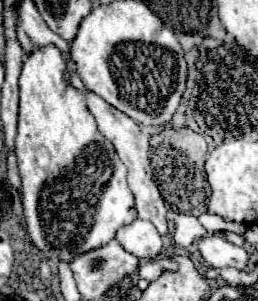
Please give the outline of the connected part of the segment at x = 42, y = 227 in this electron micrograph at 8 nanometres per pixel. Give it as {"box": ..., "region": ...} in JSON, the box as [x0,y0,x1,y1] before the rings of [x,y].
{"box":[16,45,136,261],"region":[[[46,45],[24,57],[20,71],[20,113],[16,135],[16,157],[22,177],[22,205],[32,243],[50,259],[70,261],[74,255],[92,251],[114,239],[122,225],[136,219],[134,197],[126,183],[126,167],[114,145],[98,131],[94,117],[86,111],[86,97],[66,77],[66,59],[58,47]]]}

